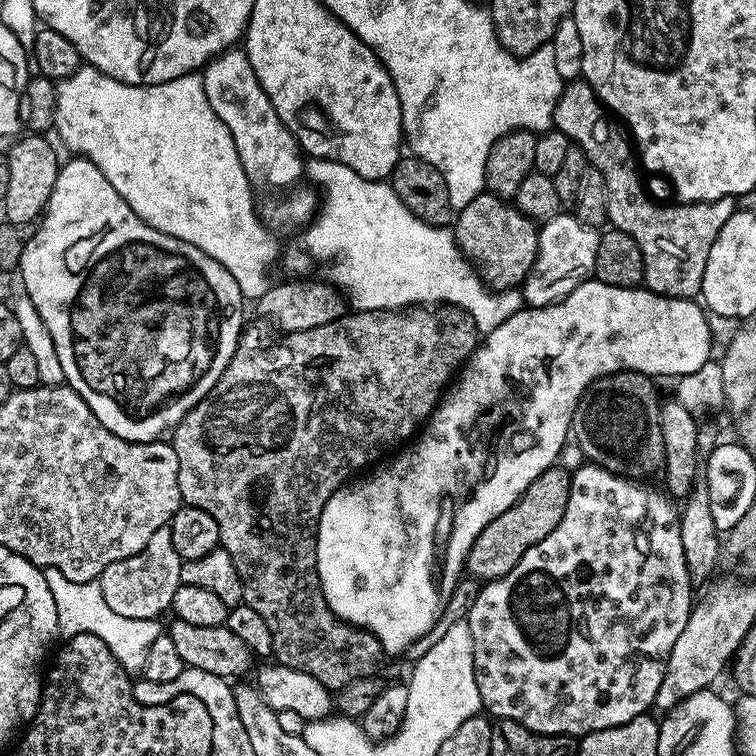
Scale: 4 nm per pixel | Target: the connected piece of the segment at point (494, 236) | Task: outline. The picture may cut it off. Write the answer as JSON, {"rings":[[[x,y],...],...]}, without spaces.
{"rings":[[[485,190],[455,213],[454,235],[460,251],[471,260],[472,267],[489,288],[516,290],[523,285],[538,254],[540,228],[537,221],[522,215],[515,203]]]}

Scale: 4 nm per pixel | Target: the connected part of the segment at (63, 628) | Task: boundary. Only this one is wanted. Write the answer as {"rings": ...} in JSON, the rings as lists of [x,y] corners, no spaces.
{"rings":[[[57,568],[43,569],[46,586],[50,586],[50,594],[54,594],[54,606],[58,606],[59,635],[67,638],[78,634],[94,634],[106,642],[108,649],[116,655],[116,660],[123,664],[124,671],[129,674],[143,673],[146,666],[146,650],[154,643],[154,638],[162,634],[161,621],[143,620],[142,618],[122,618],[122,614],[114,614],[102,598],[102,590],[96,582],[74,582],[66,578]]]}

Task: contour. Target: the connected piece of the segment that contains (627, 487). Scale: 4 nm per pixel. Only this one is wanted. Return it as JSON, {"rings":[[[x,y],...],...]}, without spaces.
{"rings":[[[584,462],[581,465],[577,472],[571,473],[570,498],[566,502],[566,514],[562,514],[562,522],[558,522],[558,526],[554,526],[554,530],[550,530],[550,534],[546,534],[542,542],[530,546],[530,550],[522,554],[518,566],[514,566],[510,574],[487,581],[472,599],[466,617],[474,646],[474,674],[478,682],[481,705],[485,709],[489,708],[487,711],[493,717],[513,720],[532,732],[577,738],[589,736],[591,732],[598,730],[622,726],[634,718],[645,715],[655,705],[658,686],[662,686],[662,678],[666,674],[670,650],[674,650],[678,634],[686,630],[686,622],[694,607],[694,582],[688,573],[686,554],[682,554],[682,534],[677,505],[675,508],[671,504],[673,501],[663,491],[660,493],[656,488],[635,484],[634,481],[627,480],[627,475],[599,468],[591,462]]]}

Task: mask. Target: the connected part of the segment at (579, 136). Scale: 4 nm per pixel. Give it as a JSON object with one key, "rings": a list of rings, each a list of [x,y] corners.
{"rings":[[[583,78],[565,83],[552,115],[555,131],[566,134],[572,144],[584,152],[587,163],[602,174],[602,182],[606,182],[608,224],[617,232],[630,234],[630,238],[638,242],[644,263],[643,287],[679,300],[699,297],[710,246],[714,246],[718,230],[726,226],[726,218],[738,210],[737,201],[727,196],[706,204],[676,202],[673,208],[656,208],[640,185],[640,176],[636,173],[638,160],[625,129],[615,128],[608,119],[609,113]]]}

